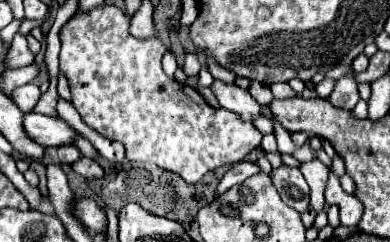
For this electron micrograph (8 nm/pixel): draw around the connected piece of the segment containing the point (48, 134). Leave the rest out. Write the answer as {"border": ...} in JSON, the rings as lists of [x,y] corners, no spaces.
{"border":[[[25,113],[25,129],[43,147],[73,145],[75,137],[79,135],[65,119],[39,113]]]}

